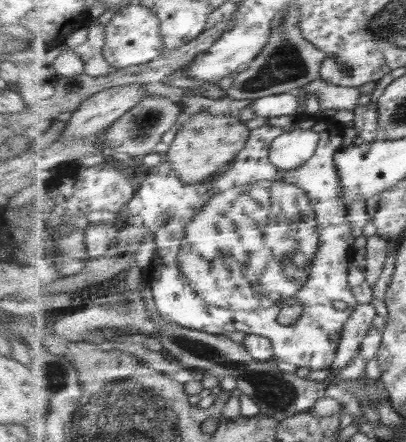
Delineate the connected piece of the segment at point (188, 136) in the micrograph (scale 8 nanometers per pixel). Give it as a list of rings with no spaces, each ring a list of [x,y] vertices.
[[[199,113],[191,117],[172,144],[164,148],[165,158],[185,183],[201,183],[233,163],[245,150],[251,135],[252,131],[247,123],[242,122],[235,114],[213,117],[209,113]]]

